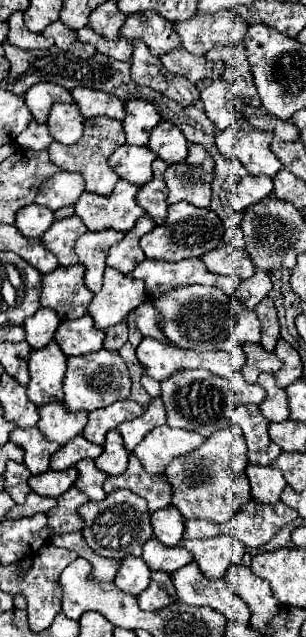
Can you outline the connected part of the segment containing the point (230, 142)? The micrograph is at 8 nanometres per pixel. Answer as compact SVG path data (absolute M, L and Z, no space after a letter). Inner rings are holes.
M239 117L235 119L225 131L217 131L215 135L215 145L219 147L219 151L227 157L237 157L245 169L251 173L251 175L259 175L259 173L265 173L269 177L275 177L277 171L283 167L279 163L279 159L271 153L269 145L271 145L271 139L273 139L273 133L271 131L263 131L263 129L255 129L245 117Z

